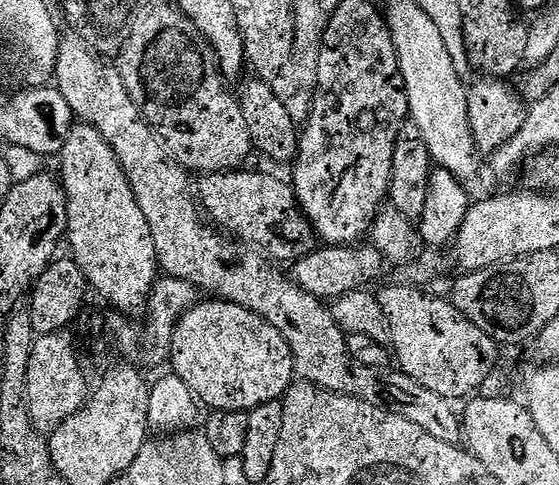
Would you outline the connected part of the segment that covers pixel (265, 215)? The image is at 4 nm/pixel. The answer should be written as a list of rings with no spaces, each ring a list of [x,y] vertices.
[[[231,170],[228,173],[211,173],[204,176],[200,180],[202,181],[200,185],[199,182],[197,185],[197,197],[202,208],[211,217],[221,219],[223,223],[227,219],[233,219],[235,225],[245,225],[245,219],[251,219],[251,221],[257,219],[255,225],[251,221],[247,221],[247,223],[249,223],[249,227],[255,227],[257,229],[258,235],[267,235],[267,239],[273,239],[270,248],[275,259],[281,259],[285,253],[291,253],[295,259],[298,259],[314,252],[318,248],[319,239],[311,226],[311,222],[295,207],[293,209],[291,206],[286,205],[287,199],[292,200],[294,198],[294,188],[289,183],[287,185],[285,182],[267,173],[249,170]]]

